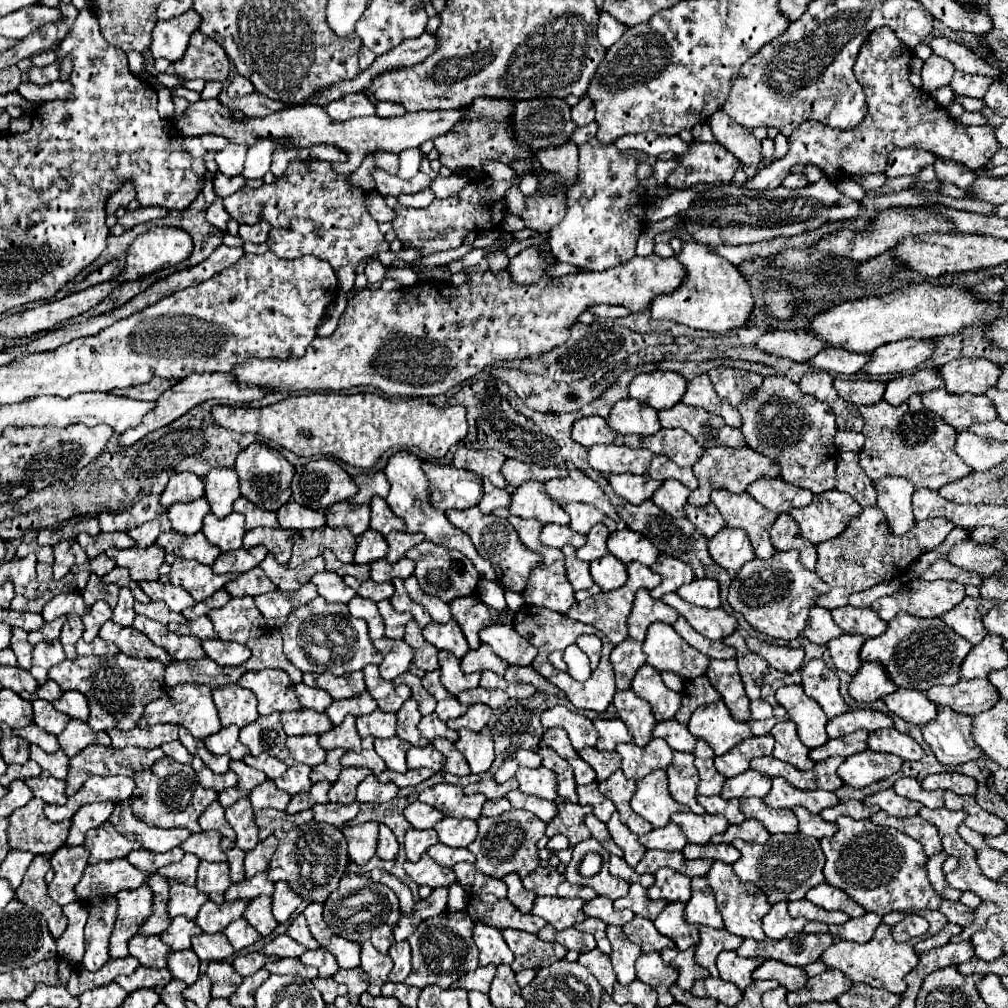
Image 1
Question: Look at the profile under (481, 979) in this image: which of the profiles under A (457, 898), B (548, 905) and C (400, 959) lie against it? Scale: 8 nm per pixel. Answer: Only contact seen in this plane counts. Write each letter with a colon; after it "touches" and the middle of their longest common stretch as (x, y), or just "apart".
A: apart
B: apart
C: apart

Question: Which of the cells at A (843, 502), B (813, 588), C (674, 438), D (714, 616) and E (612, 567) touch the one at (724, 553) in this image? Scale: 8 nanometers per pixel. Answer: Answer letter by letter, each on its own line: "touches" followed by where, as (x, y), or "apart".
A: apart
B: touches (744, 564)
C: apart
D: apart
E: apart

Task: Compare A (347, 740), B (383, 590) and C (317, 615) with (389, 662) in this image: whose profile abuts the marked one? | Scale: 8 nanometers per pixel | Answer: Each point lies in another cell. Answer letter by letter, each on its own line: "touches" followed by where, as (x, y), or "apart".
A: apart
B: apart
C: touches (379, 653)

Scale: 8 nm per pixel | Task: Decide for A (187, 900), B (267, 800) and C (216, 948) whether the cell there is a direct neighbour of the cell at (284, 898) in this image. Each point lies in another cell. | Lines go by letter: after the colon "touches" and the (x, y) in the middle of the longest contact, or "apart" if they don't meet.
A: apart
B: apart
C: apart

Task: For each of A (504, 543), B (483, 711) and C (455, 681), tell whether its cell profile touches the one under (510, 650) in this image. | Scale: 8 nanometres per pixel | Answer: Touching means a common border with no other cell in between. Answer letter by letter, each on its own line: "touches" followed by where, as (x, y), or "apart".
A: apart
B: apart
C: apart

